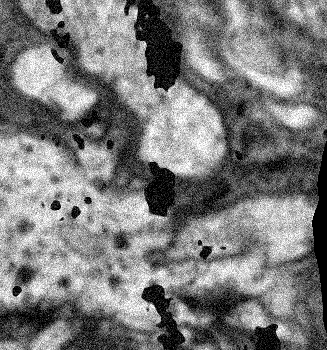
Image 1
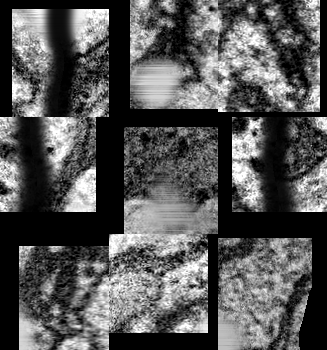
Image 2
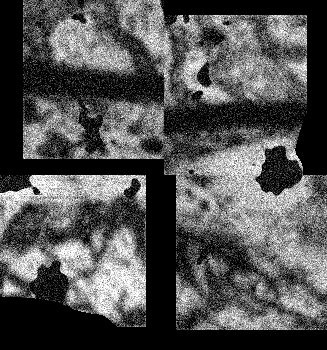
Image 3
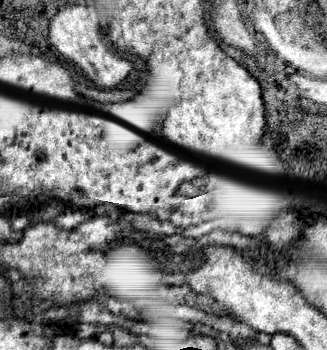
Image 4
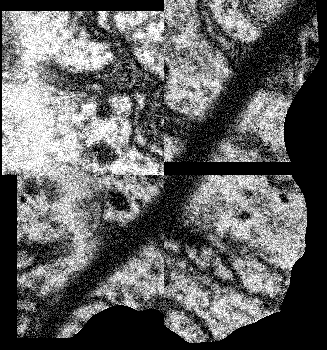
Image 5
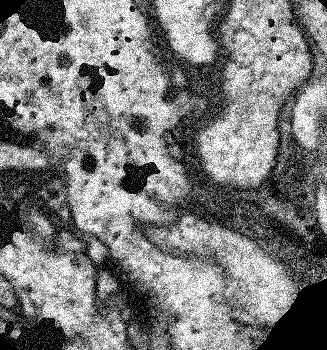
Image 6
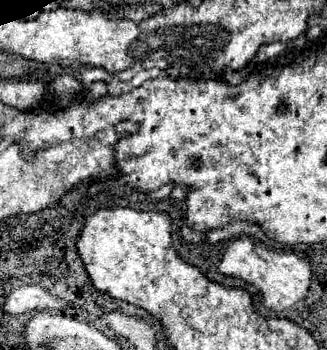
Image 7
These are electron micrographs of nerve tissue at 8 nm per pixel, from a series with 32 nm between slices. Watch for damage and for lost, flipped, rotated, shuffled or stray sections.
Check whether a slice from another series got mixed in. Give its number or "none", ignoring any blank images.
none

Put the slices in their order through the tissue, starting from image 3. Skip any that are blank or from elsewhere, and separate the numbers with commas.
3, 5, 6, 2, 1, 7, 4

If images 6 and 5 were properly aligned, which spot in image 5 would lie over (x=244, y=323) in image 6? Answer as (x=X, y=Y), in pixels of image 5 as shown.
(x=280, y=182)

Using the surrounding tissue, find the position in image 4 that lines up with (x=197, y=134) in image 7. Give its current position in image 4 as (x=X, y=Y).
(x=123, y=172)

